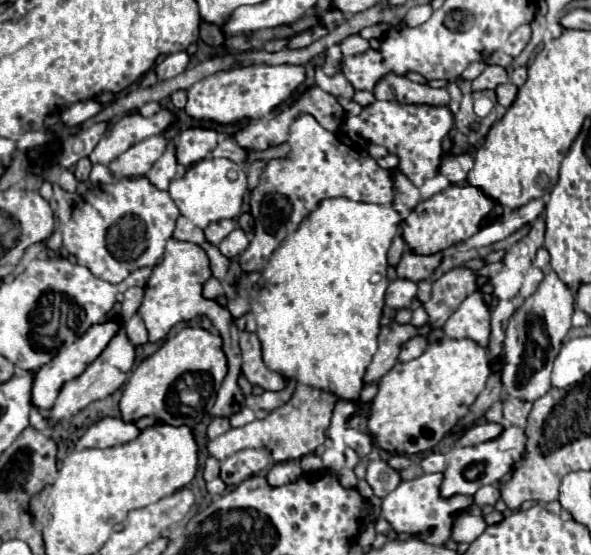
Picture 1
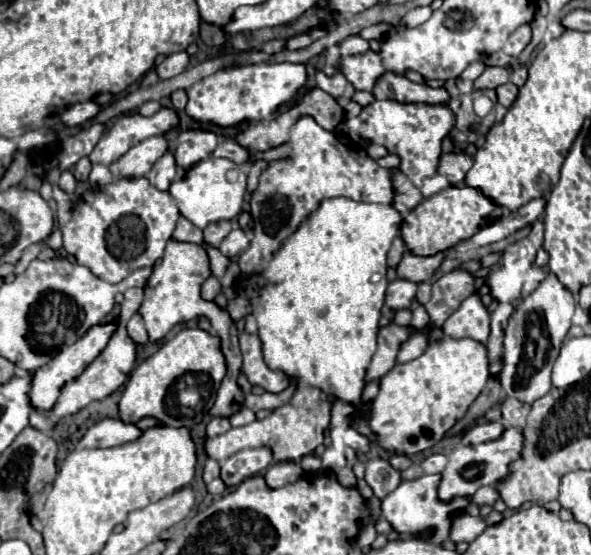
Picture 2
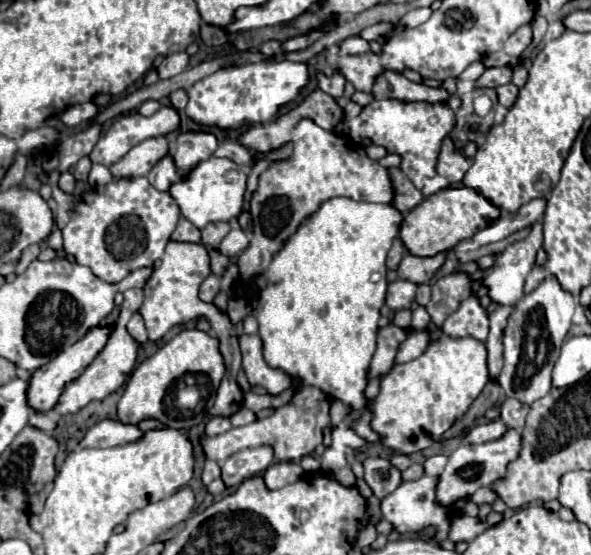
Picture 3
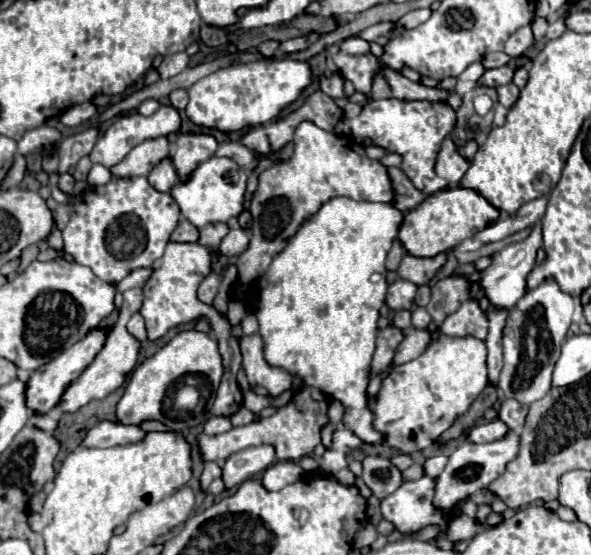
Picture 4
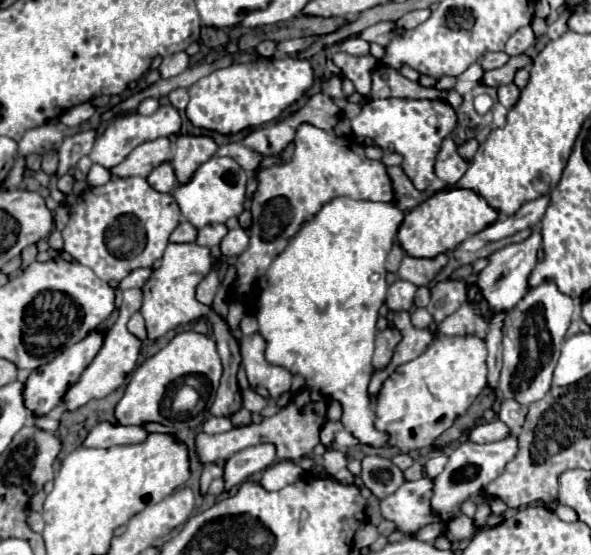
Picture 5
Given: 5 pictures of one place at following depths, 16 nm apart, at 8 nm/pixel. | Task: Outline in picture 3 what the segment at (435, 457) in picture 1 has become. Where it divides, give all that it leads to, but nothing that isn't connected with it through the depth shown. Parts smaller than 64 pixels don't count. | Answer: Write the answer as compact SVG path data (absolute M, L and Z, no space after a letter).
M436 454L436 456L430 456L430 458L426 458L422 466L424 466L424 472L426 472L426 474L440 474L440 472L444 470L446 462L448 462L448 458L446 458L446 456L442 456L442 454Z

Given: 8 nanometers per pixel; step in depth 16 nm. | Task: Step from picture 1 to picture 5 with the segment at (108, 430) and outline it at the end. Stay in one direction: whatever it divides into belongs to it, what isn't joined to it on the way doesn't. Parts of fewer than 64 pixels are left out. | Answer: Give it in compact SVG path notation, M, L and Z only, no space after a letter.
M100 422L96 424L82 446L88 448L110 448L118 444L138 444L148 436L146 430L140 426L122 426L122 424L112 424L112 422Z

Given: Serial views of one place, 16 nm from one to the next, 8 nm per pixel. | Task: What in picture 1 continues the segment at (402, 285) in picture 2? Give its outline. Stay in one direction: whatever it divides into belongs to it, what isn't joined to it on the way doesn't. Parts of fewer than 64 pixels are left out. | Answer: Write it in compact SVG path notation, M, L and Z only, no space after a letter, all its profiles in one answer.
M396 278L390 282L388 290L386 290L386 306L400 310L400 308L410 308L412 298L416 298L418 286L412 280L402 280Z

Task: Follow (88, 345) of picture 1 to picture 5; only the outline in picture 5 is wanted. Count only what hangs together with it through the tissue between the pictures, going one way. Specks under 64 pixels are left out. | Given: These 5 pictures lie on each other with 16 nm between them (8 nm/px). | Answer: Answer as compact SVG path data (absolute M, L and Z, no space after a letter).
M94 330L84 340L74 344L72 348L66 348L60 356L56 356L56 360L52 360L52 362L40 366L38 370L34 370L28 376L26 384L24 384L24 402L26 402L26 408L32 410L34 414L42 416L42 414L48 414L54 406L58 406L62 396L64 396L64 392L66 392L66 388L80 378L84 368L92 362L92 356L96 356L96 352L100 350L100 344L104 344L104 332Z

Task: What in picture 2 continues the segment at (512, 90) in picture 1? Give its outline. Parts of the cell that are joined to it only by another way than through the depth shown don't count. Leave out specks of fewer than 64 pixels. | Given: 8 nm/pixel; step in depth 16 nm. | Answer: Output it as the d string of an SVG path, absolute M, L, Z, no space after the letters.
M506 82L502 86L496 88L496 94L498 94L498 102L508 108L514 100L516 100L516 94L518 94L518 88L512 84L512 82Z

